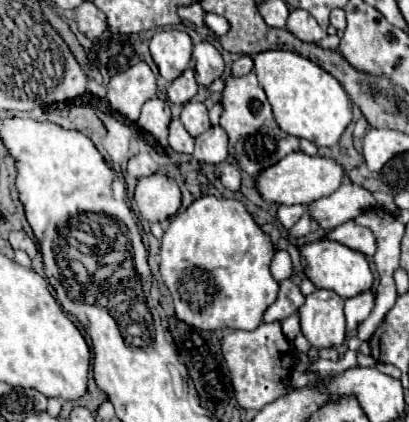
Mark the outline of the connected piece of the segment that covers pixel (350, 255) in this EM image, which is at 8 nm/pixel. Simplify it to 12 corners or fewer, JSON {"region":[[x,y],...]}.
{"region":[[329,238],[305,244],[317,288],[351,298],[373,284],[367,258]]}

